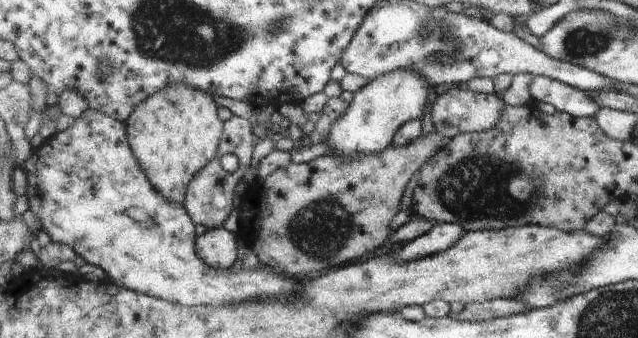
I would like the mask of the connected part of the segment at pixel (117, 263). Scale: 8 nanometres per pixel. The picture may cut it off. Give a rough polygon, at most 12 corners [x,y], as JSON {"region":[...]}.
{"region":[[88,109],[33,148],[29,210],[122,287],[198,307],[300,278],[214,269],[127,124]]}

